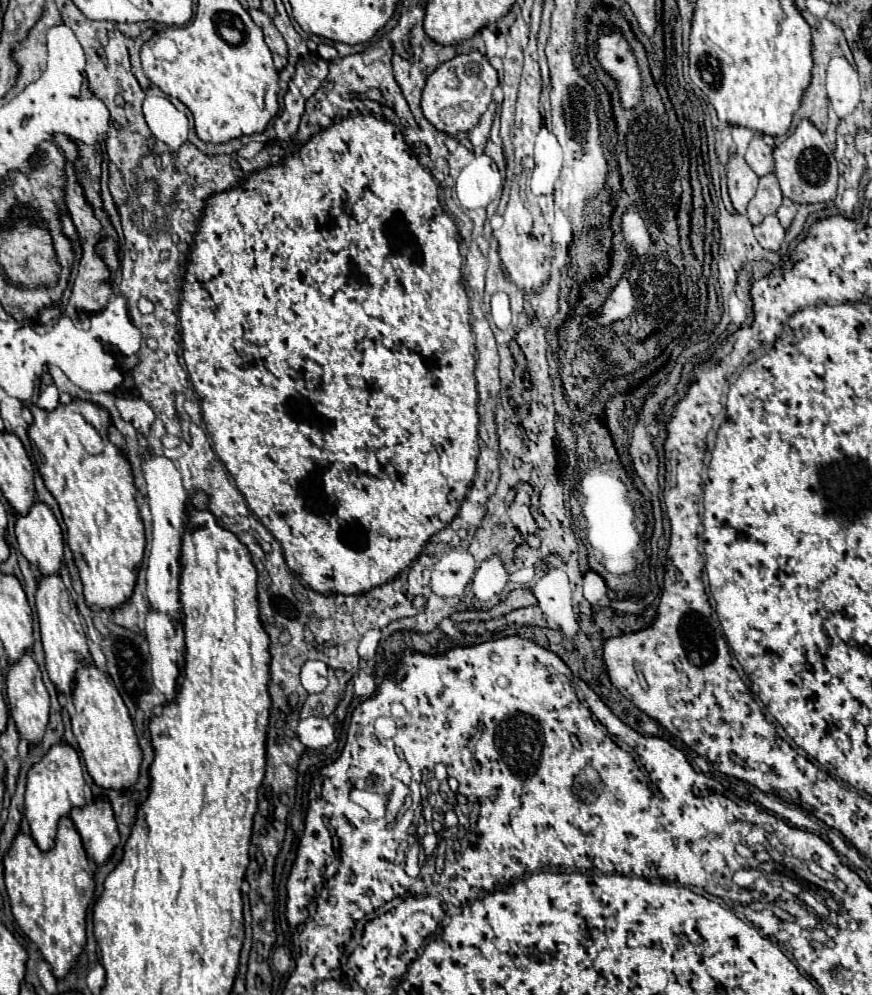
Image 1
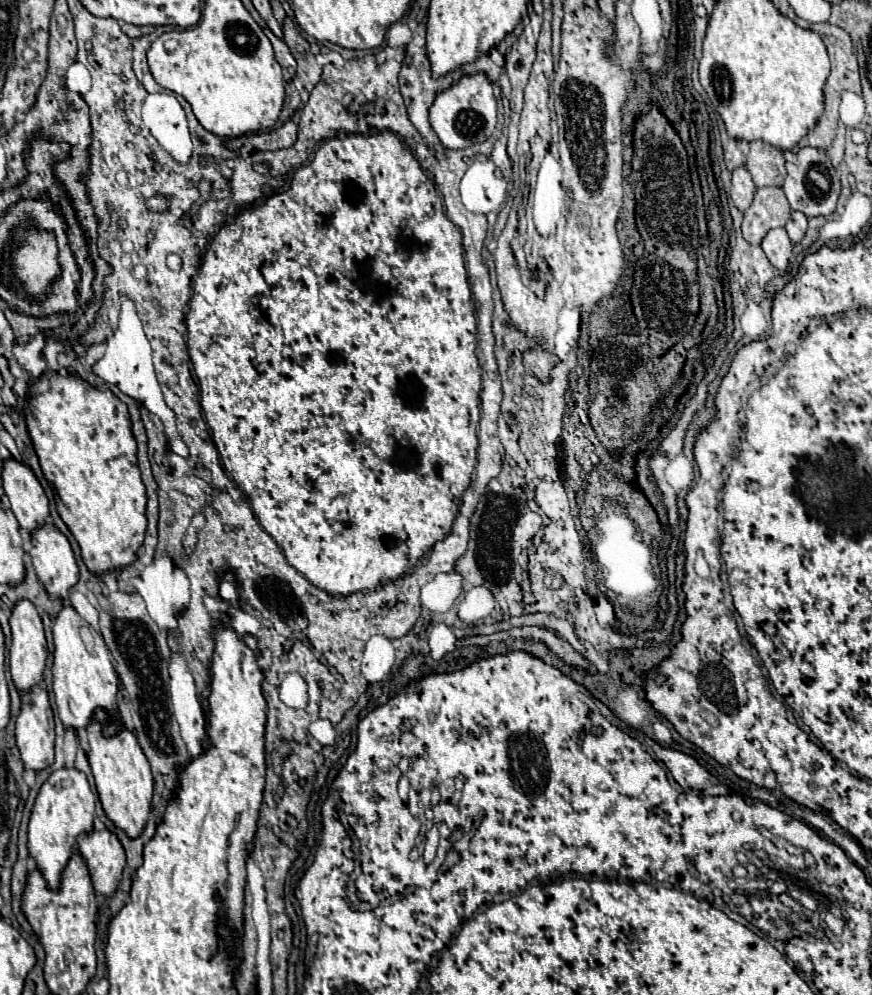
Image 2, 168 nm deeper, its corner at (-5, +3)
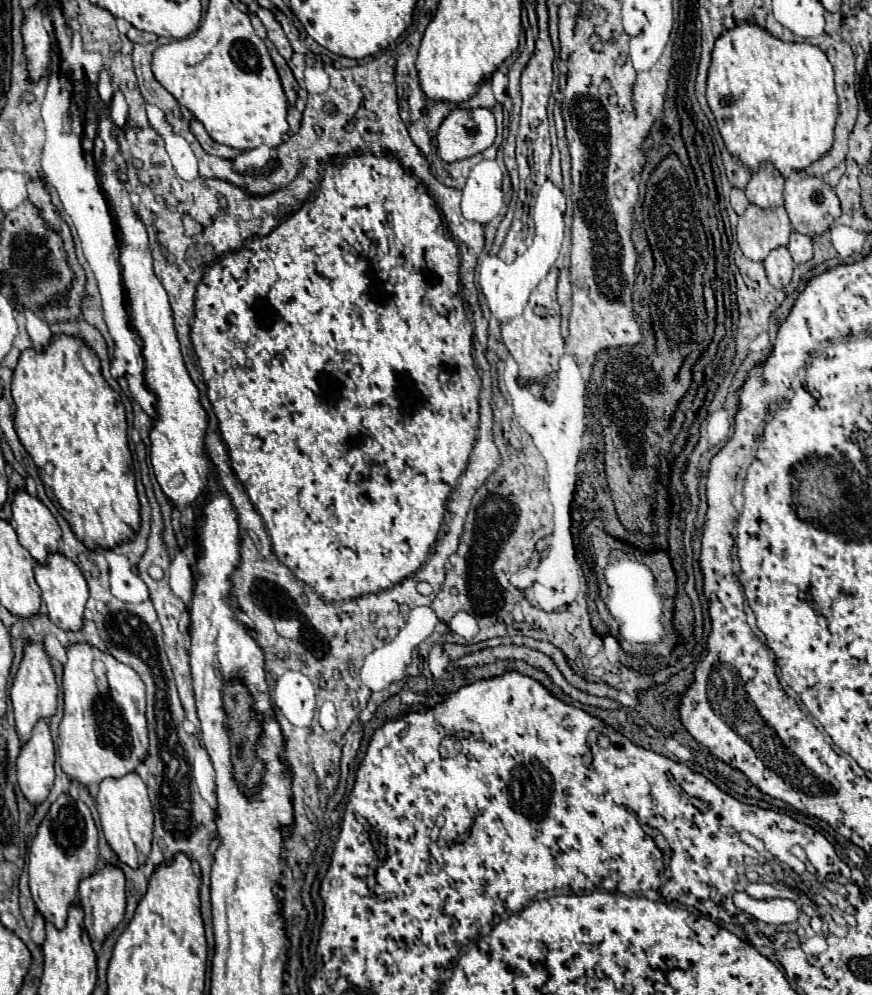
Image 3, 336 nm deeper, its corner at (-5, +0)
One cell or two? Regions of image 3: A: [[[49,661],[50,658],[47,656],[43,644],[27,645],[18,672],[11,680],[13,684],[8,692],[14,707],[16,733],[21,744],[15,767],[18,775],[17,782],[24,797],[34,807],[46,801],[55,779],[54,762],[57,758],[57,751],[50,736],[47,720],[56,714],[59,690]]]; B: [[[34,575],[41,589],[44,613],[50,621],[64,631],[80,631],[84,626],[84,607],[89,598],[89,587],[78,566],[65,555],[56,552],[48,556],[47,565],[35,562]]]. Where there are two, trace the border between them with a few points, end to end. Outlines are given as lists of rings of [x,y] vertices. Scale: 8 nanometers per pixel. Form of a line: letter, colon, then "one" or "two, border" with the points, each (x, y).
A: two, border (46, 720), (41, 720), (33, 728), (27, 741), (21, 744)
B: one

